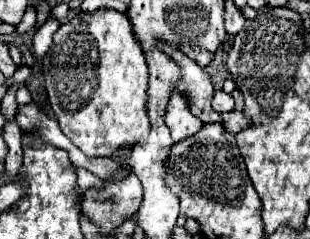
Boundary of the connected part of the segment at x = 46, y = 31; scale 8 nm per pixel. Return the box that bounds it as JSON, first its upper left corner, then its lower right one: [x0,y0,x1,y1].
[32,18,60,58]

